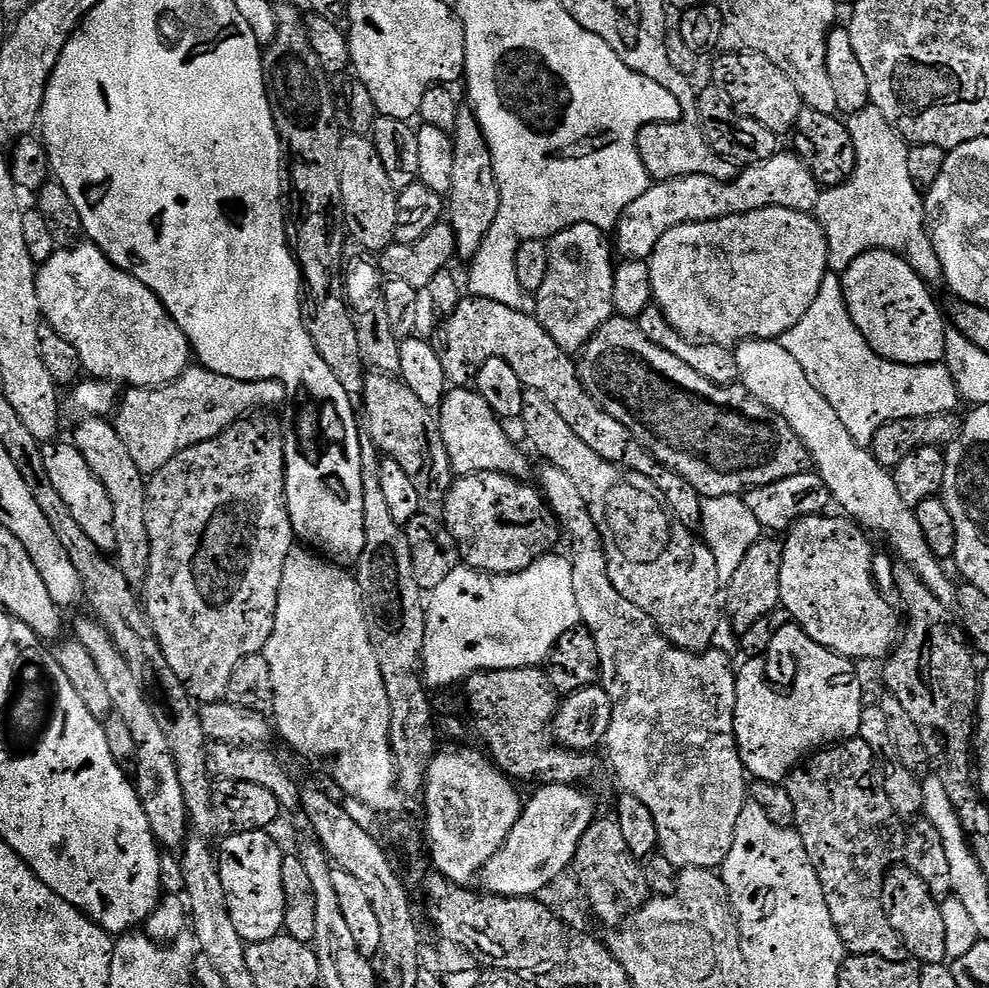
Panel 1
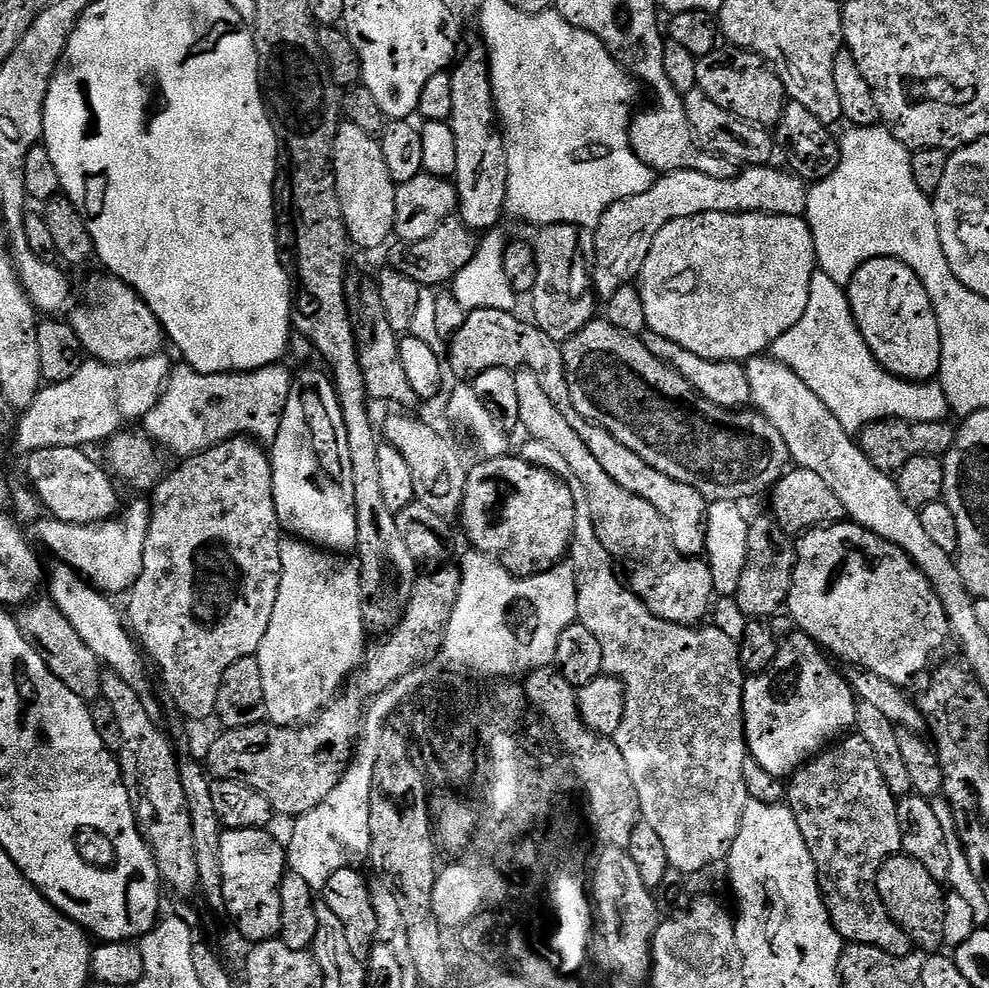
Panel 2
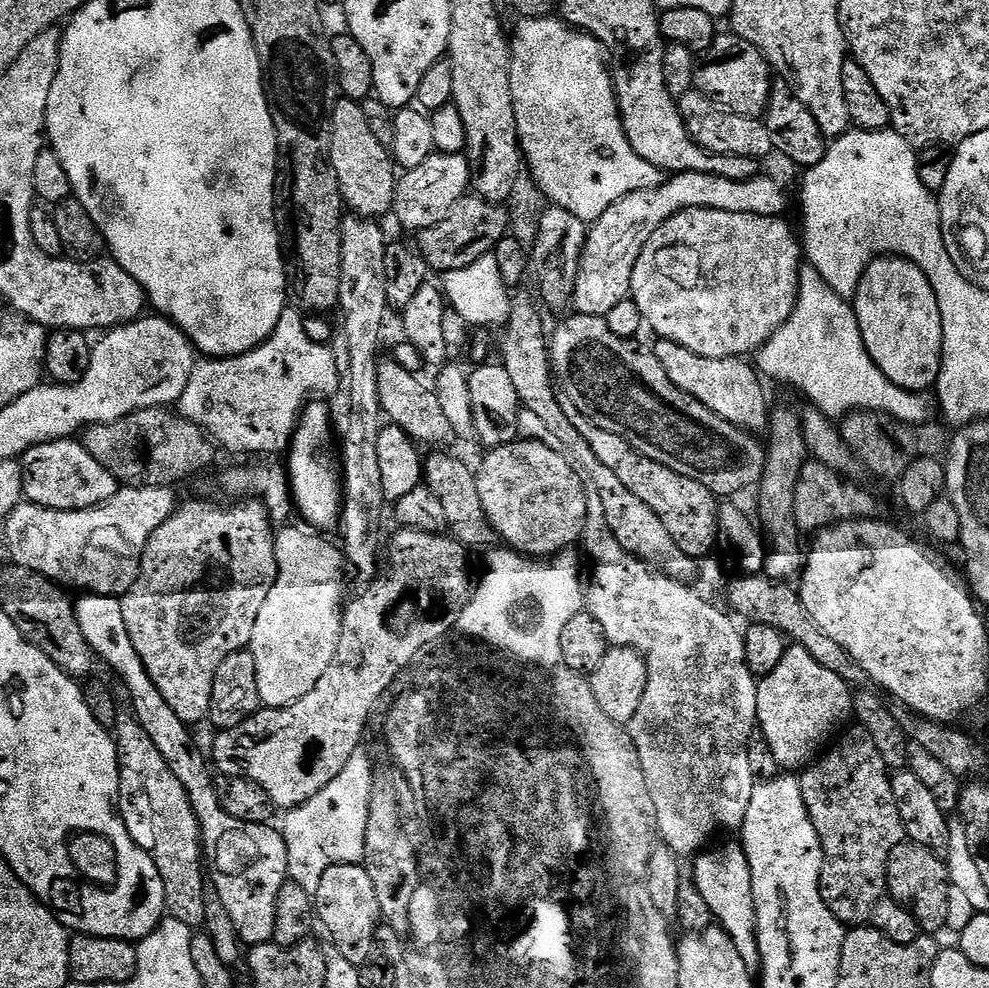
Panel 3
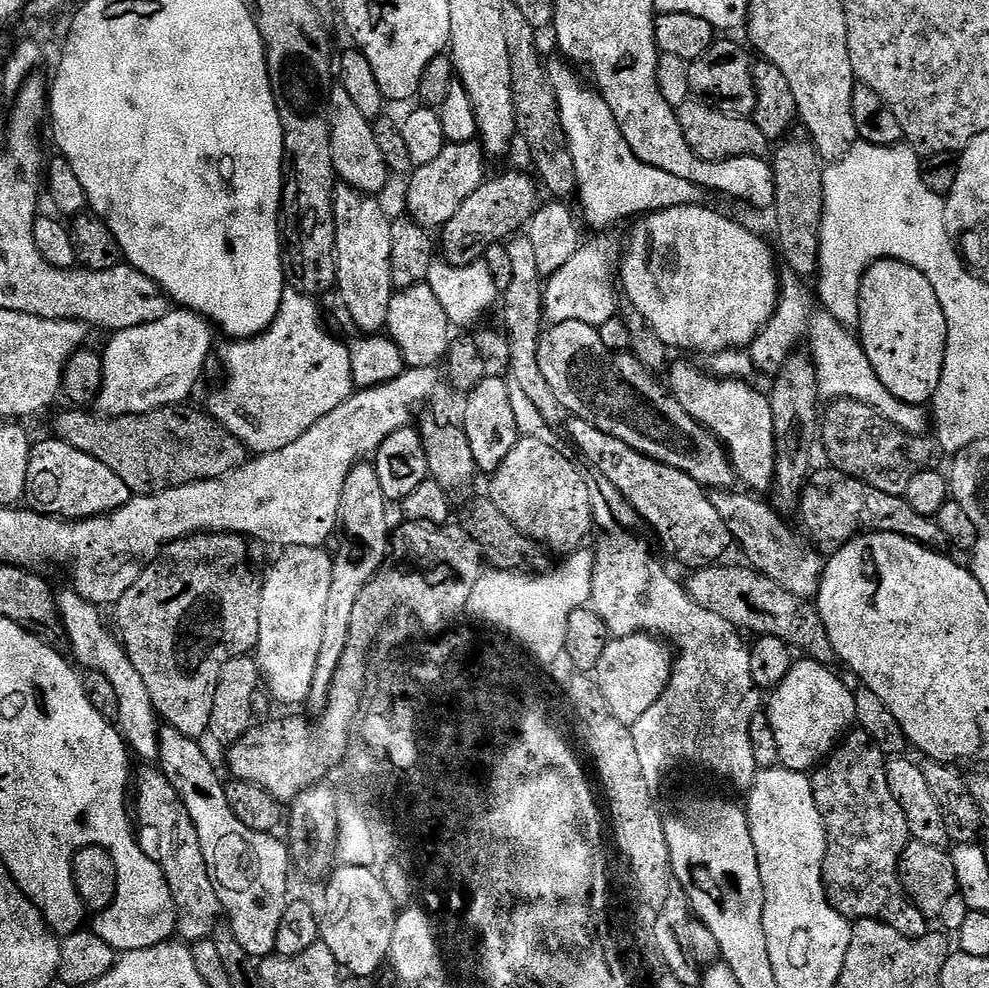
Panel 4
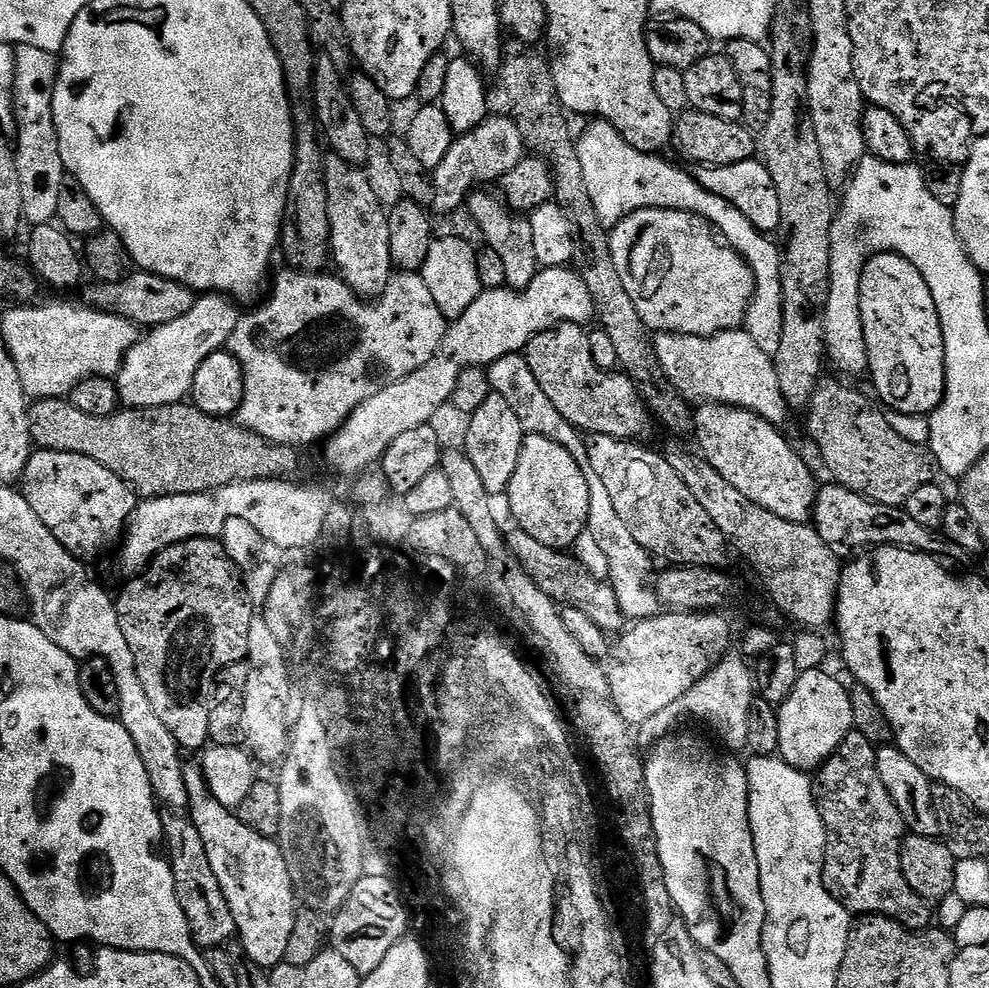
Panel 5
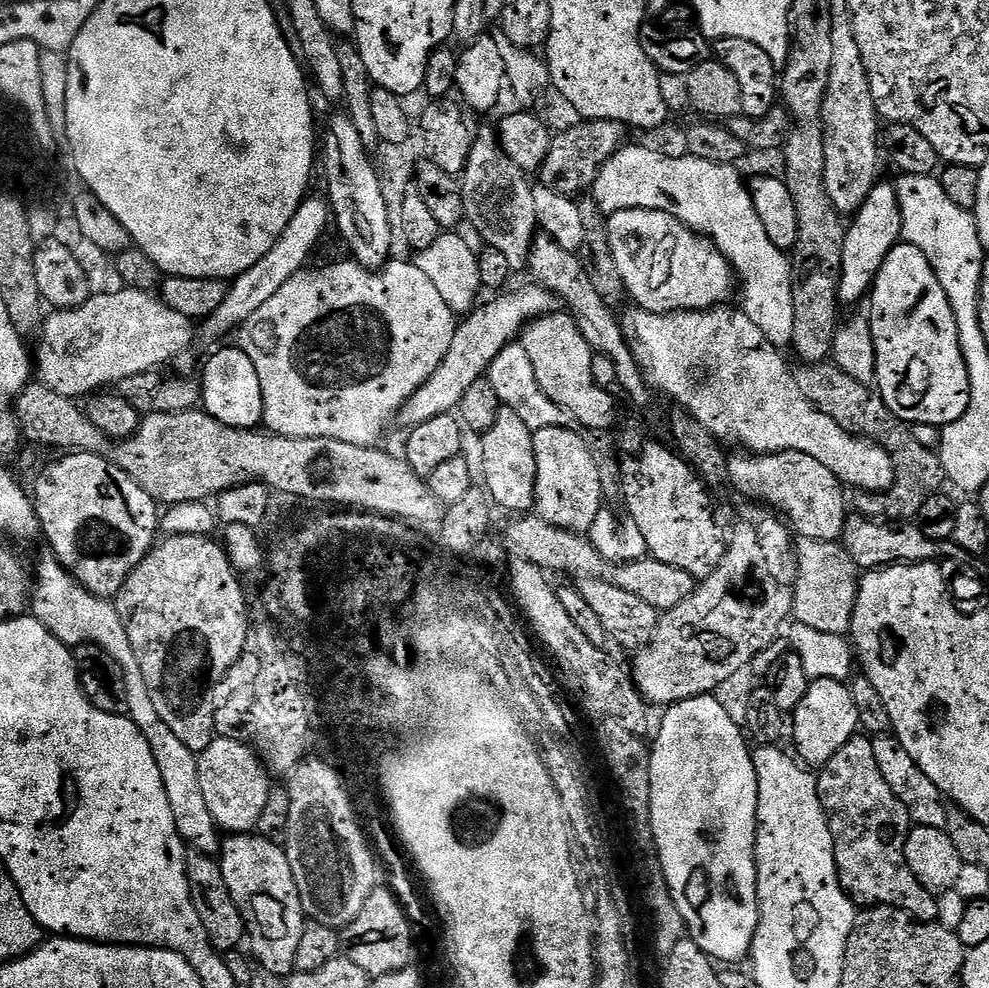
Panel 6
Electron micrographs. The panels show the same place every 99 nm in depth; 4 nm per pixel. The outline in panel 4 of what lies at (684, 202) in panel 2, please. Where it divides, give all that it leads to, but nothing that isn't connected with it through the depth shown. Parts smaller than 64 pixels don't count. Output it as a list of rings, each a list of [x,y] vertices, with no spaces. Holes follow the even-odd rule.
[[[596,234],[593,240],[585,239],[580,248],[544,285],[543,319],[549,325],[562,322],[586,322],[599,328],[617,315],[618,273],[622,263],[622,240],[612,234]]]

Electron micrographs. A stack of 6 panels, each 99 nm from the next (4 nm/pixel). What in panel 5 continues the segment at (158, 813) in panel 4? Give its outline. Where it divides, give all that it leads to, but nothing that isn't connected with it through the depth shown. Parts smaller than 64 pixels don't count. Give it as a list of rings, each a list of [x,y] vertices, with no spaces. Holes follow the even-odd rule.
[[[168,814],[164,816],[164,839],[162,841],[163,847],[168,847],[166,851],[166,859],[172,866],[172,873],[174,874],[174,890],[178,890],[178,902],[182,902],[182,910],[186,910],[186,918],[190,922],[190,930],[192,937],[196,943],[197,948],[201,950],[211,950],[214,948],[223,948],[229,942],[228,939],[233,939],[236,936],[236,923],[234,922],[234,914],[230,914],[230,906],[226,902],[226,898],[222,894],[222,886],[218,886],[218,877],[215,876],[214,870],[210,867],[210,858],[206,858],[206,846],[202,846],[202,834],[198,834],[198,830],[193,826],[191,819],[184,814]]]

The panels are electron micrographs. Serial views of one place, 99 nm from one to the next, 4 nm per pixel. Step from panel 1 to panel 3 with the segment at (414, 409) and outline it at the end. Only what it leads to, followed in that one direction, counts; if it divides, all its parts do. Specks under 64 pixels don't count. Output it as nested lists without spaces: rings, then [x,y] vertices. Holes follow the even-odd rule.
[[[432,454],[432,457],[427,457],[424,466],[426,486],[434,494],[434,498],[442,502],[442,510],[446,514],[448,532],[452,539],[473,553],[487,553],[497,547],[498,537],[482,510],[482,498],[478,498],[478,482],[473,469],[468,469],[462,461],[455,460],[452,456],[444,455],[448,454]]]

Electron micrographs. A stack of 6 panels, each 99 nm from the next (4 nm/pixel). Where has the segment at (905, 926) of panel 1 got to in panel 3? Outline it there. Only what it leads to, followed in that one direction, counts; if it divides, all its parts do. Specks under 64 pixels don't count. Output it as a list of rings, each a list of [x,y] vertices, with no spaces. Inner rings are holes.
[[[911,842],[894,846],[888,864],[888,892],[901,908],[915,918],[921,933],[937,934],[947,929],[951,888],[948,865],[936,853]]]

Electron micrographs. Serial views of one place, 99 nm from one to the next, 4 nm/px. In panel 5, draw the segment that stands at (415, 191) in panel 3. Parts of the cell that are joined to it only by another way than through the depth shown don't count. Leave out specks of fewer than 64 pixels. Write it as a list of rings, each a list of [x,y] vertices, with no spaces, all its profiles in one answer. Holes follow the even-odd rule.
[[[489,115],[474,130],[457,135],[450,150],[446,150],[446,158],[442,158],[442,162],[438,162],[438,166],[431,169],[430,208],[433,213],[452,212],[455,208],[463,209],[477,186],[491,185],[488,184],[491,180],[493,182],[503,180],[506,174],[510,174],[510,170],[514,170],[514,166],[518,166],[518,162],[524,160],[526,149],[522,134],[512,121],[511,115],[503,115]]]

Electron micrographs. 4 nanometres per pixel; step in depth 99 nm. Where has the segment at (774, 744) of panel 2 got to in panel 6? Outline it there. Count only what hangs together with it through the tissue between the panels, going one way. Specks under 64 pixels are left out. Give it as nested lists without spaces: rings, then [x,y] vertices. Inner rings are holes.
[[[822,678],[812,680],[804,696],[796,704],[795,712],[790,716],[790,736],[796,739],[795,755],[809,769],[823,768],[830,758],[846,744],[851,736],[858,732],[858,710],[854,710],[854,698],[851,687],[845,681]]]

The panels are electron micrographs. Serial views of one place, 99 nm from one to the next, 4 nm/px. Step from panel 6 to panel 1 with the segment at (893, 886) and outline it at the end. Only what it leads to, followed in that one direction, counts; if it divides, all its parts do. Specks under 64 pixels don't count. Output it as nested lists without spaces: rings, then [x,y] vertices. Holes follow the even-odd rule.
[[[860,737],[838,742],[825,747],[789,772],[784,782],[787,793],[793,800],[793,827],[802,838],[807,857],[811,860],[819,881],[823,886],[823,896],[829,907],[831,921],[834,922],[845,949],[853,956],[877,956],[890,962],[905,959],[904,944],[888,920],[881,902],[881,888],[884,873],[893,865],[894,832],[898,817],[886,797],[883,783],[874,774],[876,750]]]

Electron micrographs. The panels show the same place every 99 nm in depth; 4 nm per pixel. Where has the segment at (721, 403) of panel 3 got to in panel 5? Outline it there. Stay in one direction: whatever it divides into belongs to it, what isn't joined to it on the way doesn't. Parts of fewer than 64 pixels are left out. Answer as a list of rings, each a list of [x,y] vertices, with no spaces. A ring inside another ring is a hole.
[[[701,403],[694,412],[694,437],[700,443],[699,455],[708,460],[738,494],[746,494],[754,506],[762,506],[762,510],[770,510],[770,514],[778,514],[778,518],[786,518],[786,522],[807,524],[816,507],[818,483],[807,462],[780,432],[783,431],[766,418],[729,404]]]

